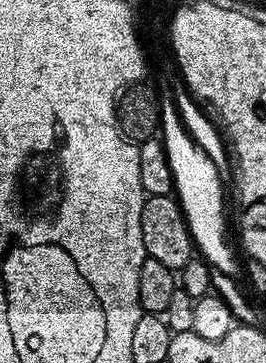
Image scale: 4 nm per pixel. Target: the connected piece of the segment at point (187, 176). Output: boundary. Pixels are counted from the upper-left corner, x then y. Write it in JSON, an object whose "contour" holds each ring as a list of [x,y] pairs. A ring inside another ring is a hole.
{"contour":[[[167,97],[160,100],[160,136],[169,165],[173,170],[175,195],[186,215],[187,226],[190,229],[194,246],[206,262],[218,274],[232,274],[235,259],[230,247],[225,241],[225,205],[223,203],[223,187],[221,171],[211,158],[200,149],[191,138],[182,121],[176,102]]]}

